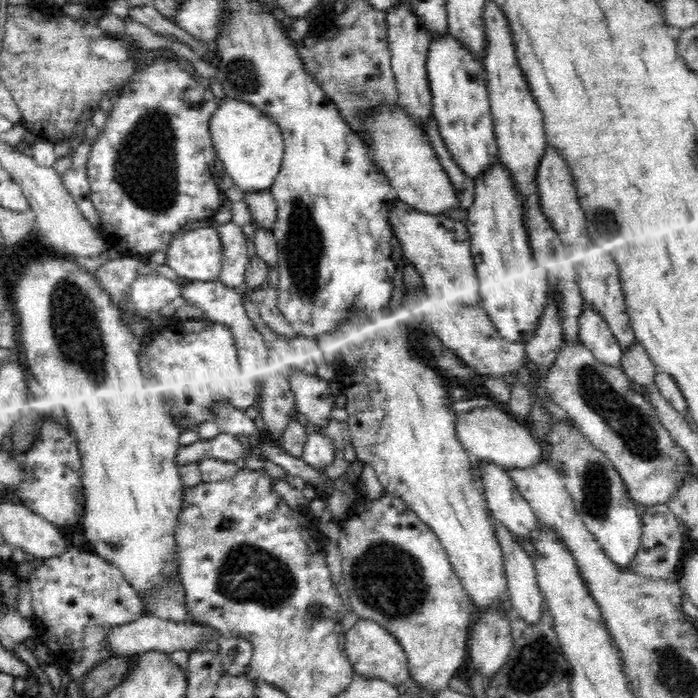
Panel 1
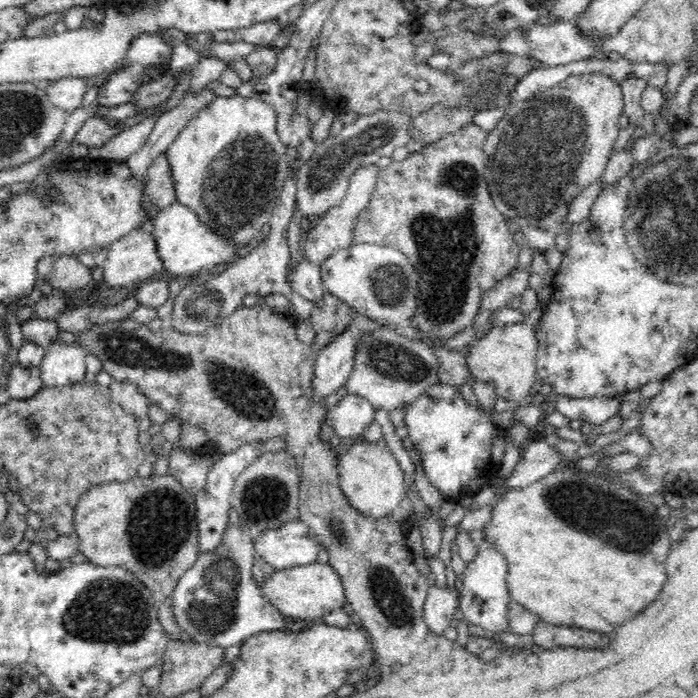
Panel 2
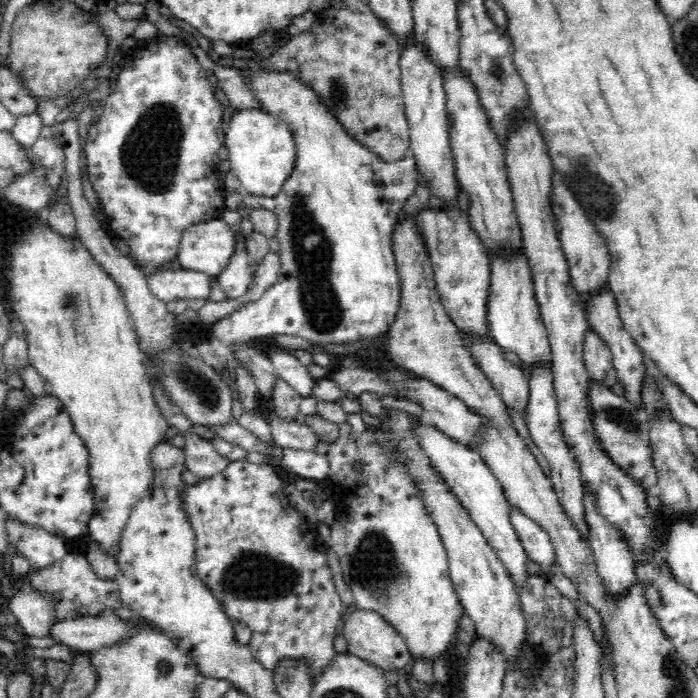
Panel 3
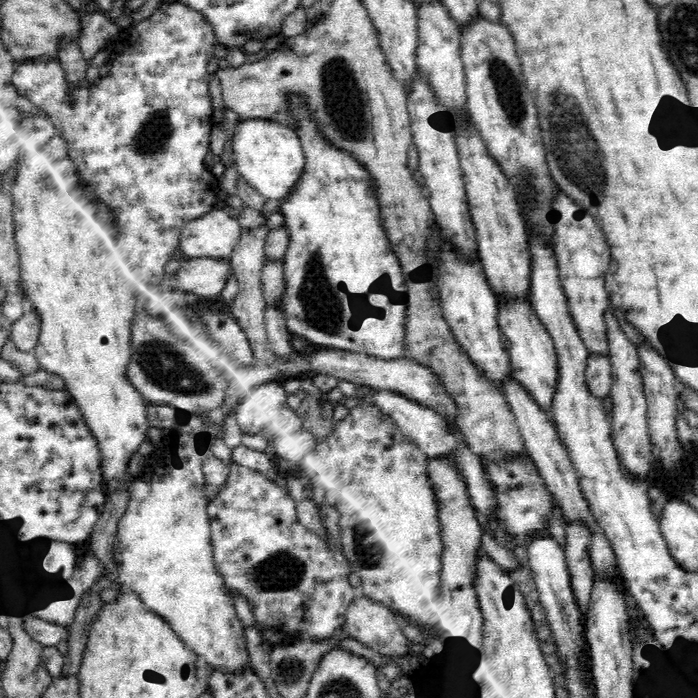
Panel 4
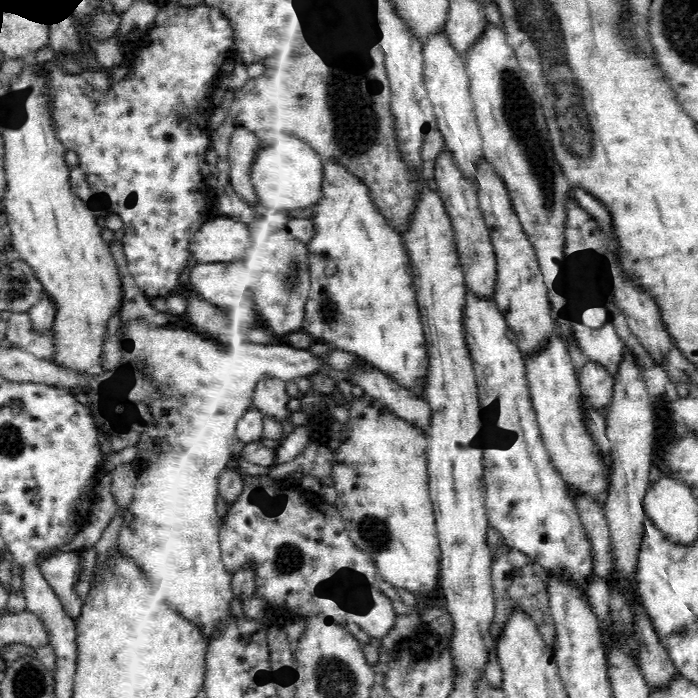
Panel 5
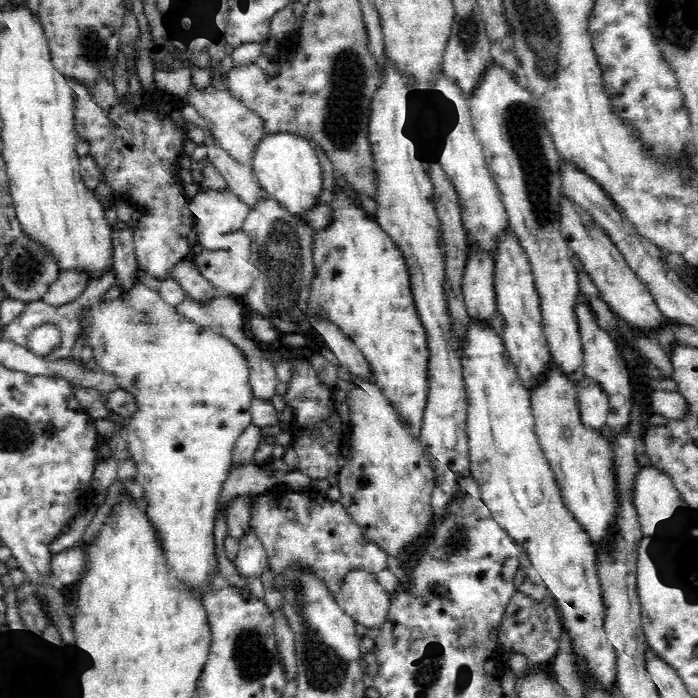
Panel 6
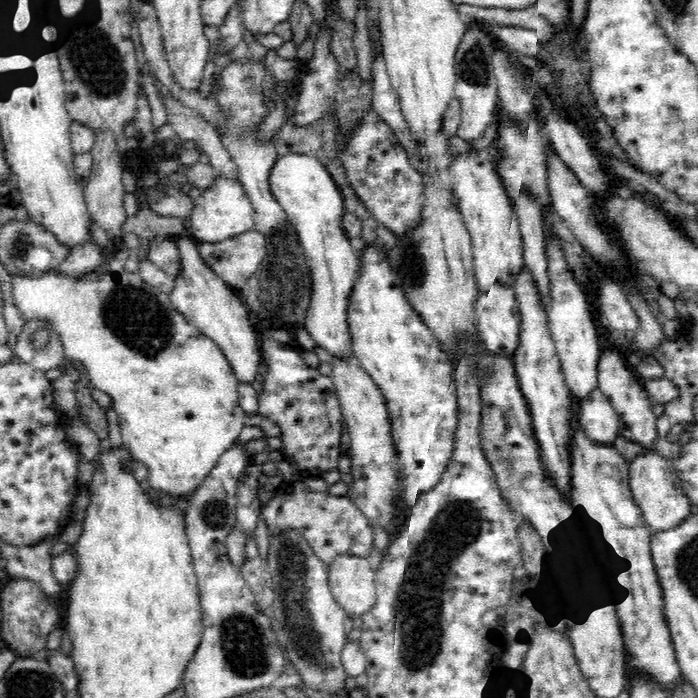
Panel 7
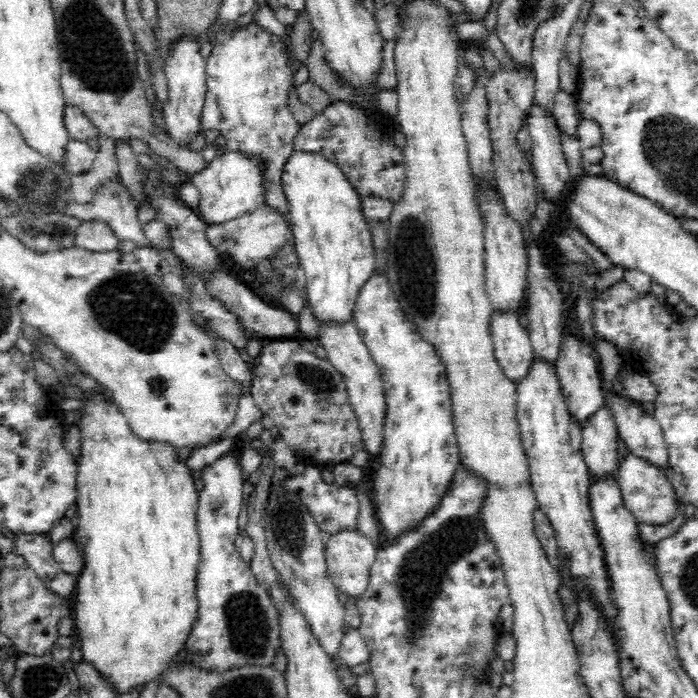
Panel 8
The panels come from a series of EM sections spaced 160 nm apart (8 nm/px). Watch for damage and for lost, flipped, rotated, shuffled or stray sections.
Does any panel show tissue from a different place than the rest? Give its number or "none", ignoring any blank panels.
2

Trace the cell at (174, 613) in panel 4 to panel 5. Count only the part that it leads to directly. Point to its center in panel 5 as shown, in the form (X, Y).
(205, 393)

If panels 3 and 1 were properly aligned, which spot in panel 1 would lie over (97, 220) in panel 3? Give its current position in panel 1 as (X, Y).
(92, 221)

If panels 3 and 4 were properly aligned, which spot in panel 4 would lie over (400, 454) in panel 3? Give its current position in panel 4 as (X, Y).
(398, 451)

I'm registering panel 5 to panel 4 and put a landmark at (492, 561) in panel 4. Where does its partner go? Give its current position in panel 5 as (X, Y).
(498, 565)

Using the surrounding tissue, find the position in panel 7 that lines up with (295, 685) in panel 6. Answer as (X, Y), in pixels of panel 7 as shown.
(287, 687)

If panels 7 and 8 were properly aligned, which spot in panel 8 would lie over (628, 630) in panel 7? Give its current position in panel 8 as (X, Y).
(626, 638)

